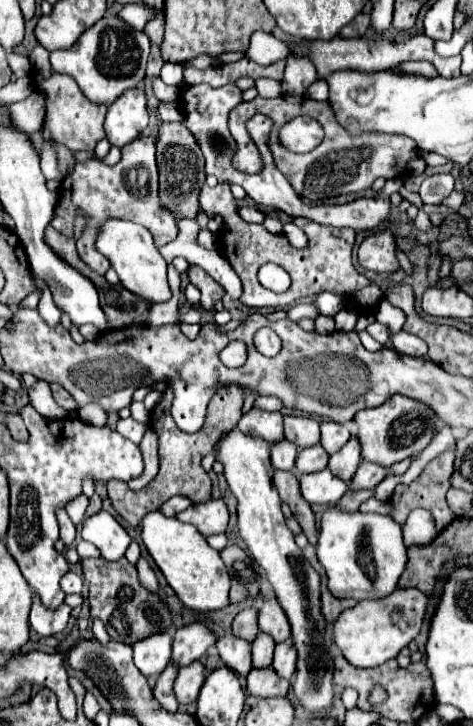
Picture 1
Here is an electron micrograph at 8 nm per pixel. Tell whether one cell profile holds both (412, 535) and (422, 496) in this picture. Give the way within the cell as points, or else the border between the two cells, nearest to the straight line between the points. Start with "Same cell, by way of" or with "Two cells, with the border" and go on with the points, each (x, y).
Two cells, with the border (402, 526), (405, 524), (411, 511), (421, 508), (427, 510), (433, 516), (438, 532)

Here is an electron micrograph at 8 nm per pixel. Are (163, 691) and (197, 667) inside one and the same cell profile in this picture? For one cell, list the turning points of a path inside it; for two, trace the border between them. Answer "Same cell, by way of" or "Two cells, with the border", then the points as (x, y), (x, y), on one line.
Two cells, with the border (178, 668), (177, 678), (175, 679), (173, 685), (173, 691), (175, 697), (177, 698), (178, 704), (182, 708)

